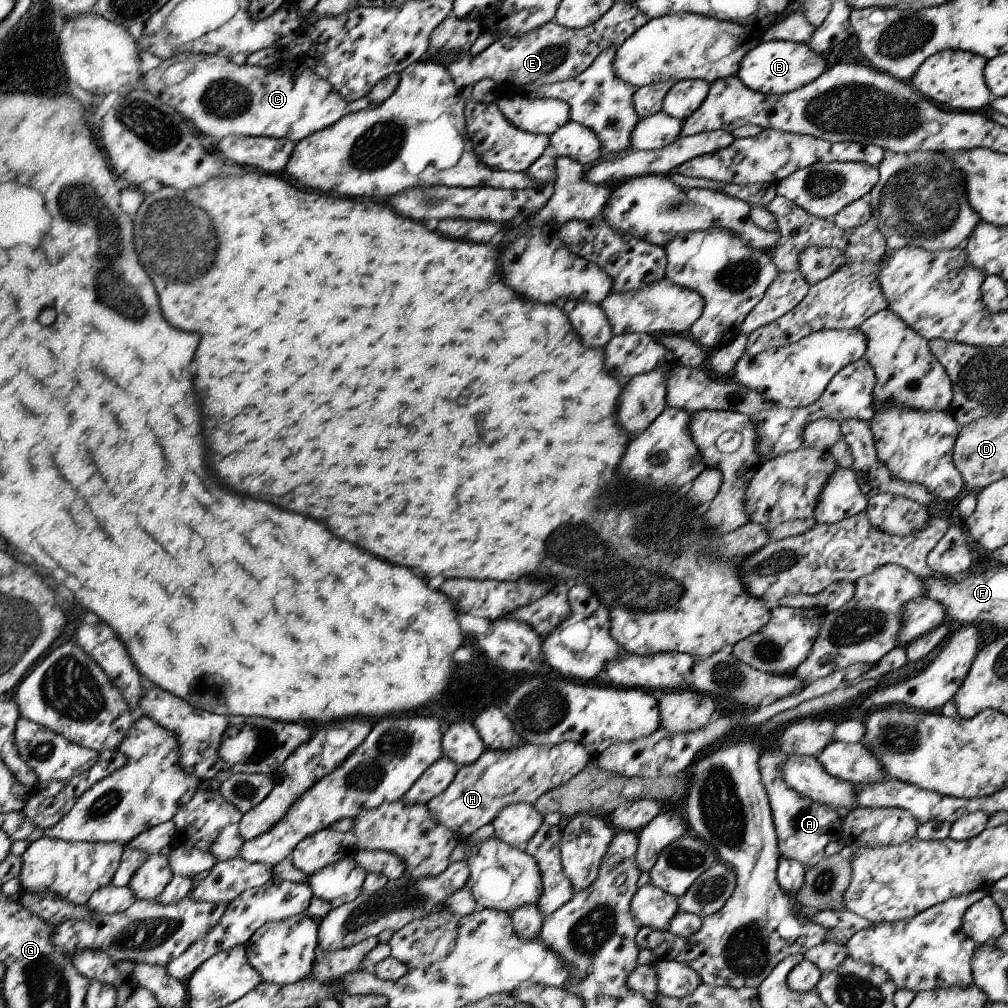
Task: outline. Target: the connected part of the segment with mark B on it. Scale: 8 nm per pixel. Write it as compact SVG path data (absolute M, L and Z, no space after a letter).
M762 41L744 55L737 77L753 91L783 95L814 82L826 69L826 59L806 43Z

